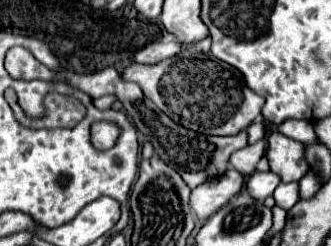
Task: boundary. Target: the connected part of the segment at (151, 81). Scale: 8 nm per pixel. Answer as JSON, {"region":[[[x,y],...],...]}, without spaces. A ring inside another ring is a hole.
{"region":[[[190,48],[154,66],[130,64],[124,68],[122,78],[140,84],[144,96],[150,98],[168,118],[200,134],[238,134],[260,116],[264,106],[264,98],[246,86],[244,76],[234,66],[214,58],[212,54],[192,54]]]}

